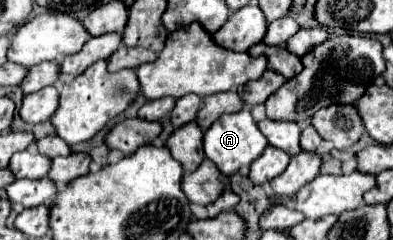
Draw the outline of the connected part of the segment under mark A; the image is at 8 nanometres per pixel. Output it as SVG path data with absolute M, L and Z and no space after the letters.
M242 109L238 113L226 113L220 119L214 121L214 125L204 133L204 155L206 159L210 159L222 175L234 175L240 167L250 165L254 159L258 159L262 155L262 151L266 149L268 141L266 137L260 133L260 129L256 127L256 121L252 119L248 109Z

